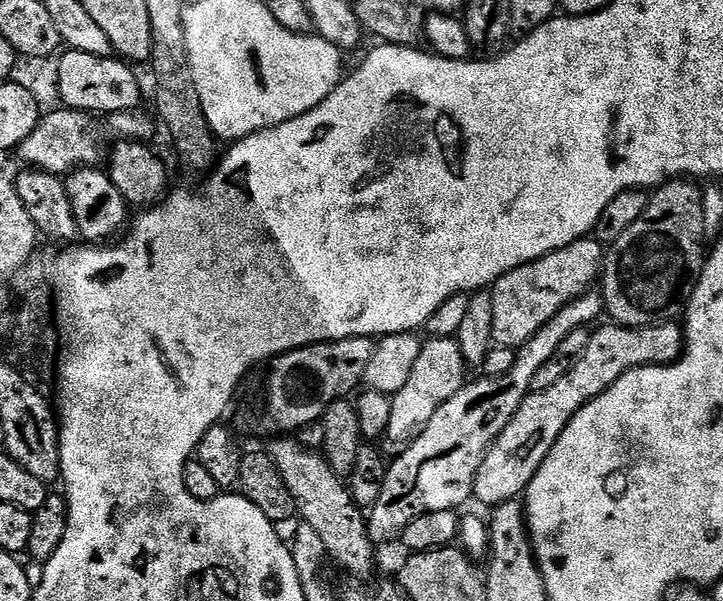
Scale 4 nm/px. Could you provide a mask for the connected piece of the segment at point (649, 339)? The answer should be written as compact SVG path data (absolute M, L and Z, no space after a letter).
M676 322L662 324L658 328L647 330L629 330L619 326L607 327L597 327L595 329L597 332L593 331L589 335L588 345L580 356L580 361L565 376L558 378L558 382L554 382L554 386L550 386L550 390L542 390L524 397L520 408L510 418L510 422L502 430L502 434L498 434L495 442L488 447L488 452L484 456L484 461L472 487L477 501L480 499L482 503L488 504L487 506L495 506L523 497L524 493L528 491L528 483L532 481L537 470L542 467L542 457L550 454L550 450L554 446L554 442L558 442L562 430L566 430L568 423L590 401L598 398L610 386L614 386L614 382L618 382L618 378L622 378L633 368L674 364L684 351L684 333L681 325Z

